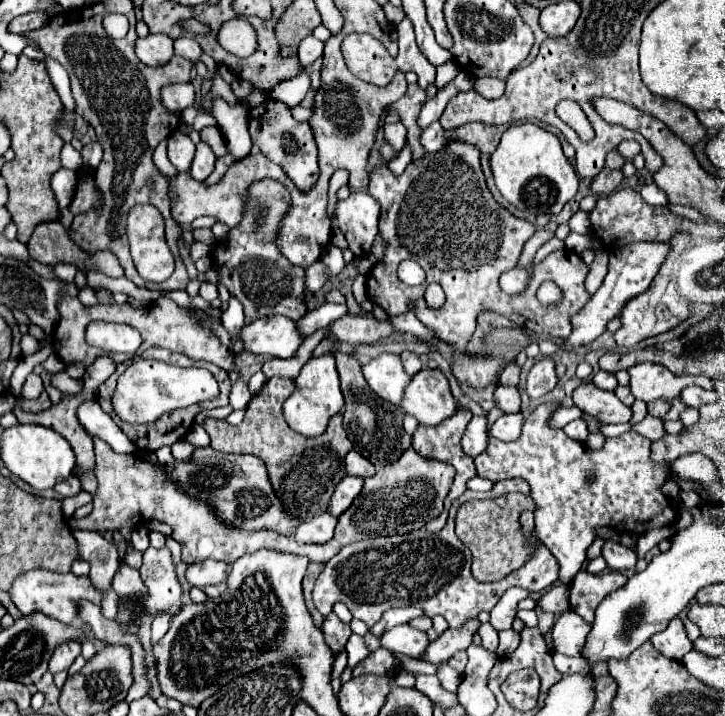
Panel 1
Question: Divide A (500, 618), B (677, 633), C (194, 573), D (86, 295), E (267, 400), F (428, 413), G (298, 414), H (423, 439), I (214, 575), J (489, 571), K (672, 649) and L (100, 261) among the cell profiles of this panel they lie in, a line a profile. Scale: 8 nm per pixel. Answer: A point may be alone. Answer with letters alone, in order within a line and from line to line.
A
B K
C I
D
E
F
G
H
J
L

